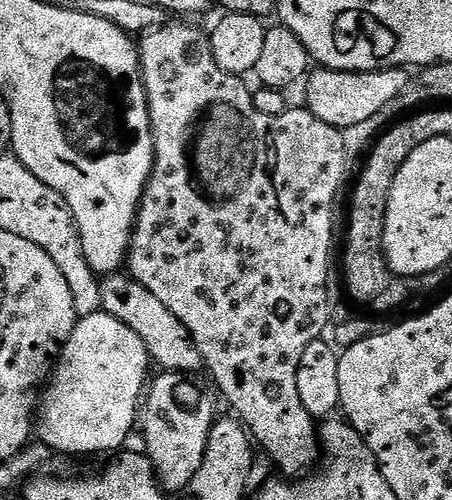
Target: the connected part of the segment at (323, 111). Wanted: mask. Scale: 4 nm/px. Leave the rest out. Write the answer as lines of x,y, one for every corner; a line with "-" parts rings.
318,67
305,78
305,108
312,115
324,119
332,127
343,131
366,125
373,117
378,117
410,85
410,77
405,68
377,69
367,73
339,73
336,69

